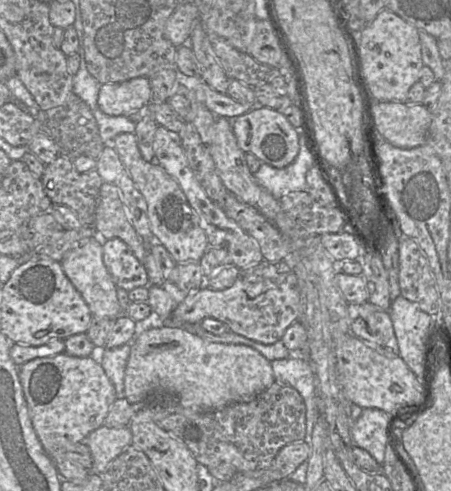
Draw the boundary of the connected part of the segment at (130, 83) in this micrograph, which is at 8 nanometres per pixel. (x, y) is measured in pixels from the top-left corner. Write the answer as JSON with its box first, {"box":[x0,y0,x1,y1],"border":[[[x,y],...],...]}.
{"box":[97,77,151,116],"border":[[[136,77],[121,83],[102,84],[97,104],[109,116],[128,116],[146,109],[151,102],[151,85],[148,77]]]}

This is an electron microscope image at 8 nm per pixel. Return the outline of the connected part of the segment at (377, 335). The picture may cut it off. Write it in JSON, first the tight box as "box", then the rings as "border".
{"box":[347,302,399,356],"border":[[[365,302],[361,304],[348,303],[347,312],[350,332],[353,335],[361,340],[390,348],[392,355],[398,356],[399,347],[388,311],[384,311],[370,302]]]}

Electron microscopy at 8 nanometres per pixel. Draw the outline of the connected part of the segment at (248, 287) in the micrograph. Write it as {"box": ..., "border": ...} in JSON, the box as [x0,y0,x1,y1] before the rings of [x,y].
{"box":[169,260,300,345],"border":[[[266,260],[239,269],[235,283],[225,290],[215,291],[202,287],[187,294],[173,311],[170,321],[173,324],[169,326],[180,326],[184,323],[199,324],[205,318],[214,318],[225,323],[231,332],[258,343],[270,345],[280,341],[286,329],[299,320],[300,294],[296,275],[285,264],[272,264]]]}

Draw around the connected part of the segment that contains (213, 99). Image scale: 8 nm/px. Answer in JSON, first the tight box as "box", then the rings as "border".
{"box":[194,83,261,118],"border":[[[200,83],[194,87],[196,99],[203,103],[215,115],[226,118],[236,118],[250,111],[261,107],[255,105],[244,105],[232,99],[227,93],[220,93],[211,88],[207,83]]]}

